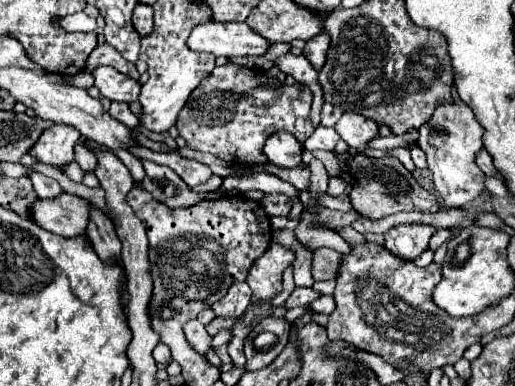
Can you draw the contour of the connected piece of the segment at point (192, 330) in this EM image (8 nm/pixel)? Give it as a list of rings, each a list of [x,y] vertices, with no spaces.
[[[189,320],[189,322],[183,326],[183,332],[185,332],[187,342],[189,342],[201,356],[205,356],[205,352],[211,348],[211,336],[205,332],[205,326],[203,326],[199,320]]]

